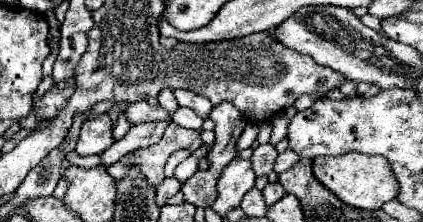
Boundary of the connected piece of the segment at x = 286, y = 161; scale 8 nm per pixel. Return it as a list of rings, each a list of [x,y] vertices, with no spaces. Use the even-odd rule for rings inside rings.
[[[288,148],[286,152],[282,152],[282,154],[278,154],[278,158],[276,158],[276,164],[274,164],[274,172],[276,174],[282,174],[282,172],[286,172],[288,168],[292,168],[296,162],[300,160],[300,156],[292,150],[292,148]]]

